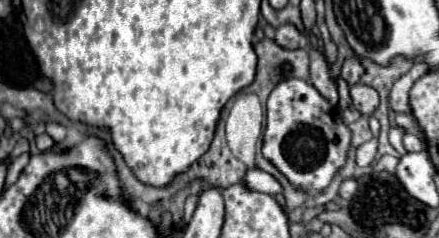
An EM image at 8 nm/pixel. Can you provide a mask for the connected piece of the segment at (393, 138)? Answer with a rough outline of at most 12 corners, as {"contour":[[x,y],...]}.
{"contour":[[392,127],[389,141],[401,156],[407,153],[403,145],[406,131]]}

